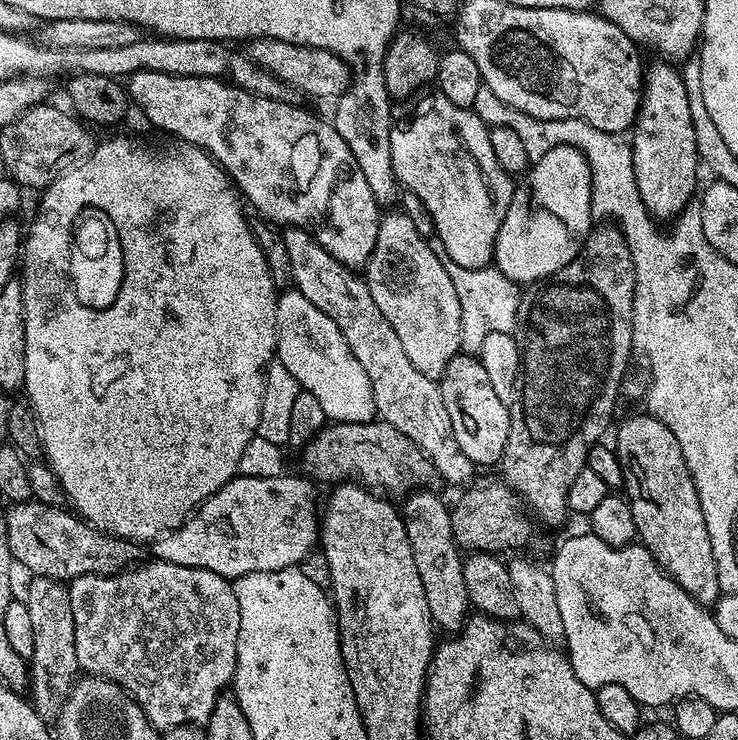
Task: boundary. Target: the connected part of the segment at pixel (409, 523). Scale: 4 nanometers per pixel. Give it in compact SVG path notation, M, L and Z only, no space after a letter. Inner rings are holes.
M428 490L413 491L403 501L404 529L410 538L410 550L414 554L414 566L418 566L418 578L422 578L422 594L426 594L426 606L430 606L432 623L437 629L445 628L448 634L456 634L463 629L470 616L464 560L452 534L449 505L444 505L434 493L424 491Z

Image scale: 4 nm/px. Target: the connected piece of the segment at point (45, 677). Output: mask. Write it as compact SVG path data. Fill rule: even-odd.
M35 575L29 580L26 614L30 618L30 630L34 630L34 654L30 657L30 700L37 712L48 714L48 711L51 713L58 704L52 684L67 685L78 672L74 614L68 589L63 583Z

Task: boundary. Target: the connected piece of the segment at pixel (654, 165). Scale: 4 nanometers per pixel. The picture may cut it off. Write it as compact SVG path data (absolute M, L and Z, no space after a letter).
M656 62L660 64L647 65L644 74L644 94L640 97L640 113L636 116L636 122L634 125L634 131L630 136L630 143L632 145L632 161L634 162L634 178L638 182L638 194L642 198L644 205L648 207L649 214L652 215L657 221L671 222L679 216L683 208L689 207L693 203L696 192L696 168L701 167L700 155L698 154L698 146L694 142L694 118L690 118L690 98L686 98L686 86L684 85L684 77L679 71L676 72L671 63L668 62Z

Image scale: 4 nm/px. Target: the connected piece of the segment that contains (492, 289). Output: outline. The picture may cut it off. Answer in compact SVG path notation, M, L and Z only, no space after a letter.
M437 247L436 256L442 262L442 266L450 274L450 282L454 282L454 290L458 293L458 302L462 306L462 342L461 349L468 354L479 354L482 350L482 342L490 334L499 332L516 331L516 319L518 318L518 306L522 295L522 288L495 266L487 268L467 268L458 266L450 258L445 248Z

